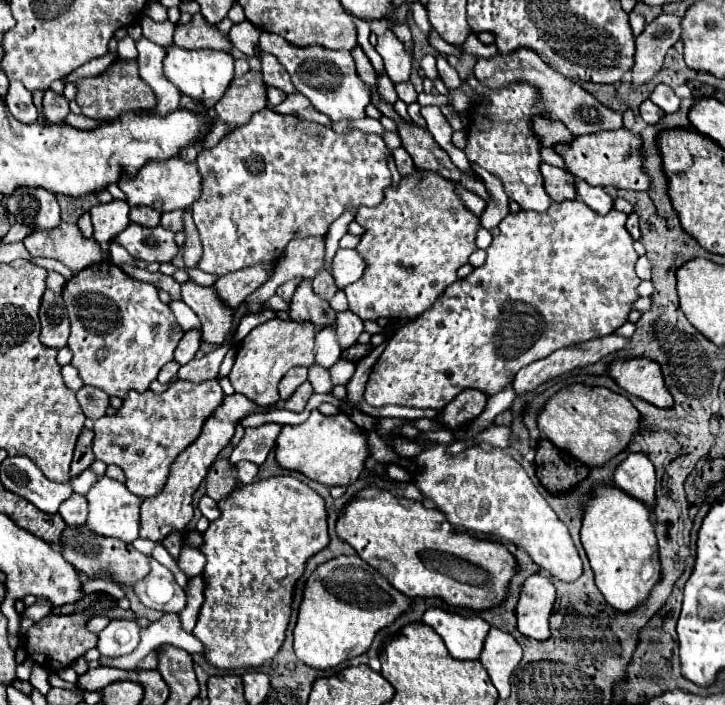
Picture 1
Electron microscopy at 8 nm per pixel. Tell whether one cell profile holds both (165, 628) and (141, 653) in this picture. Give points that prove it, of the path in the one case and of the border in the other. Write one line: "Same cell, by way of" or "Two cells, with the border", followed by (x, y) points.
Same cell, by way of (152, 639)

